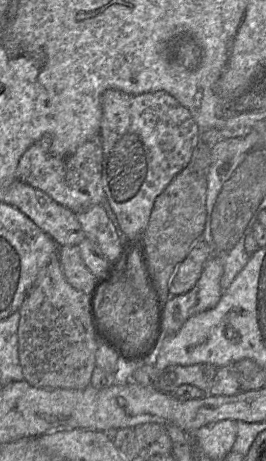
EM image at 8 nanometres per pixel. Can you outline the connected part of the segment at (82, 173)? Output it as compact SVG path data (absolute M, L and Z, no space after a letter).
M44 136L24 152L16 169L16 179L45 192L74 213L93 205L102 206L106 195L102 185L103 151L99 136L88 140L74 154L65 158L52 155L49 151L50 143L50 138Z

